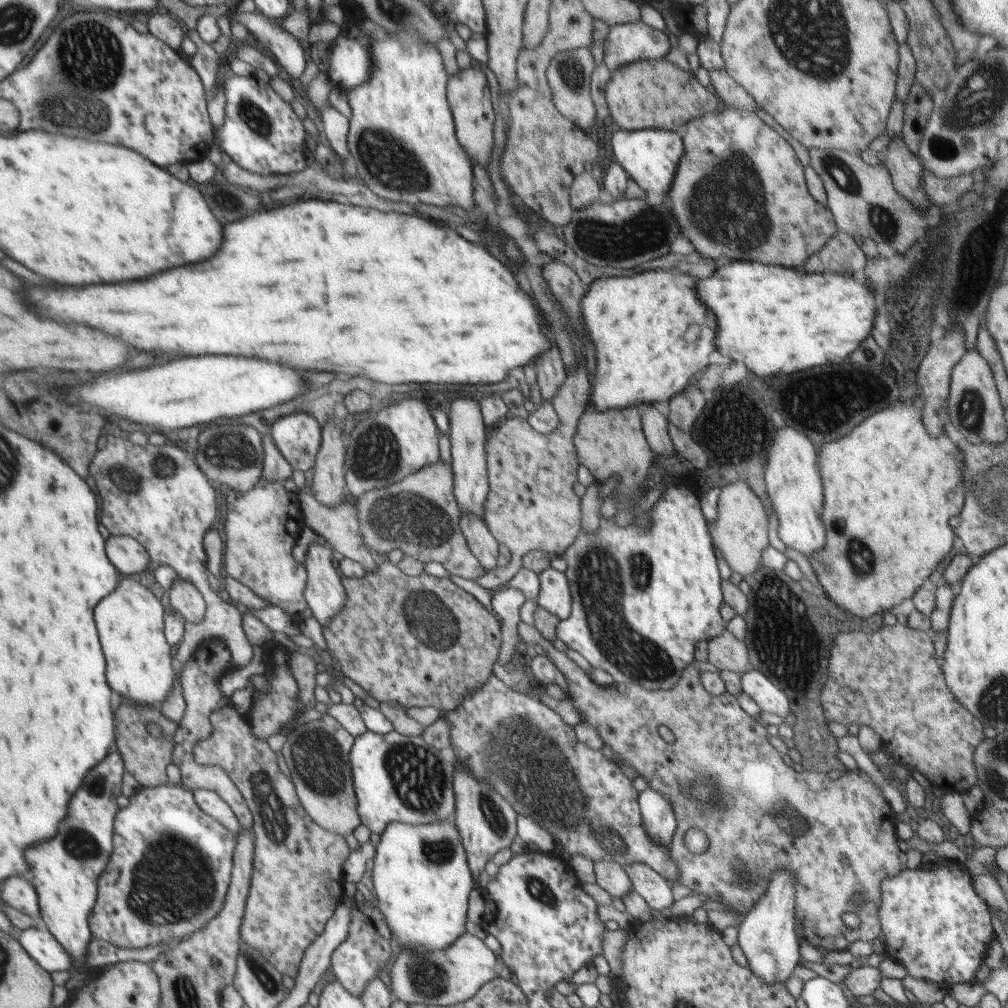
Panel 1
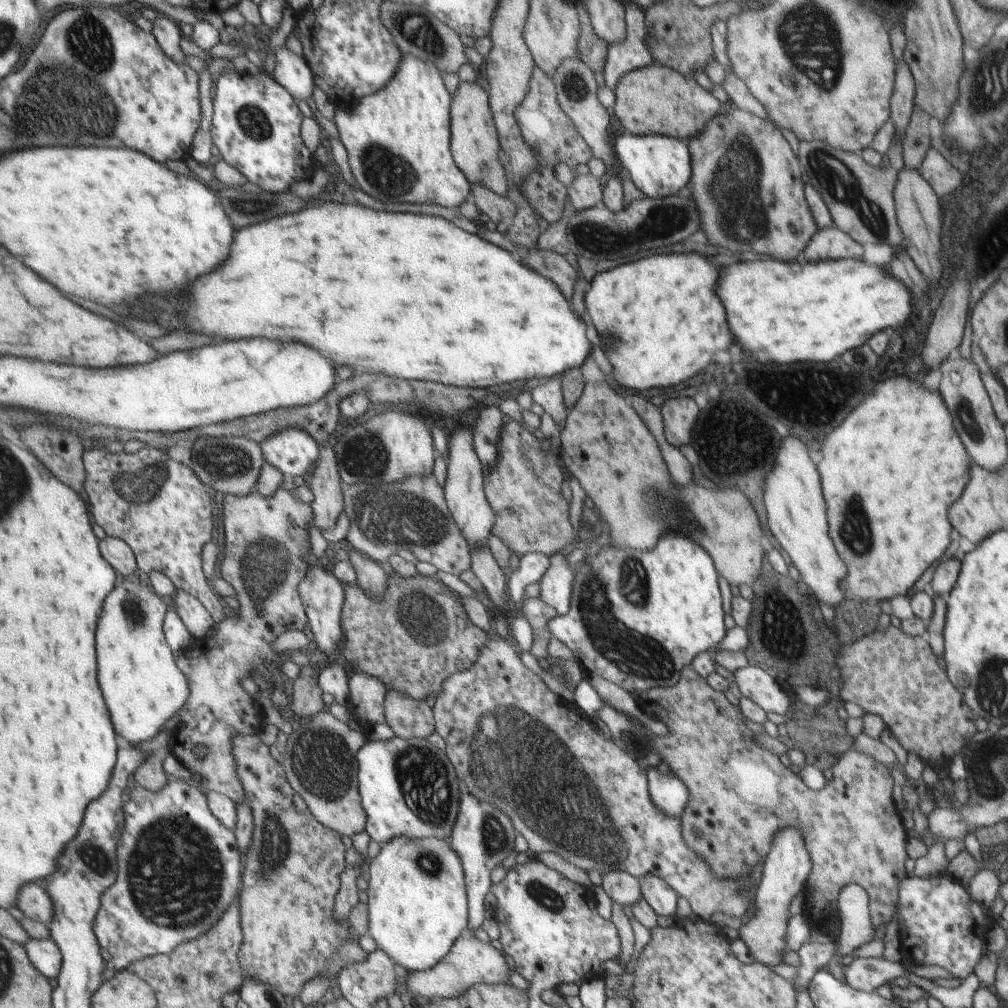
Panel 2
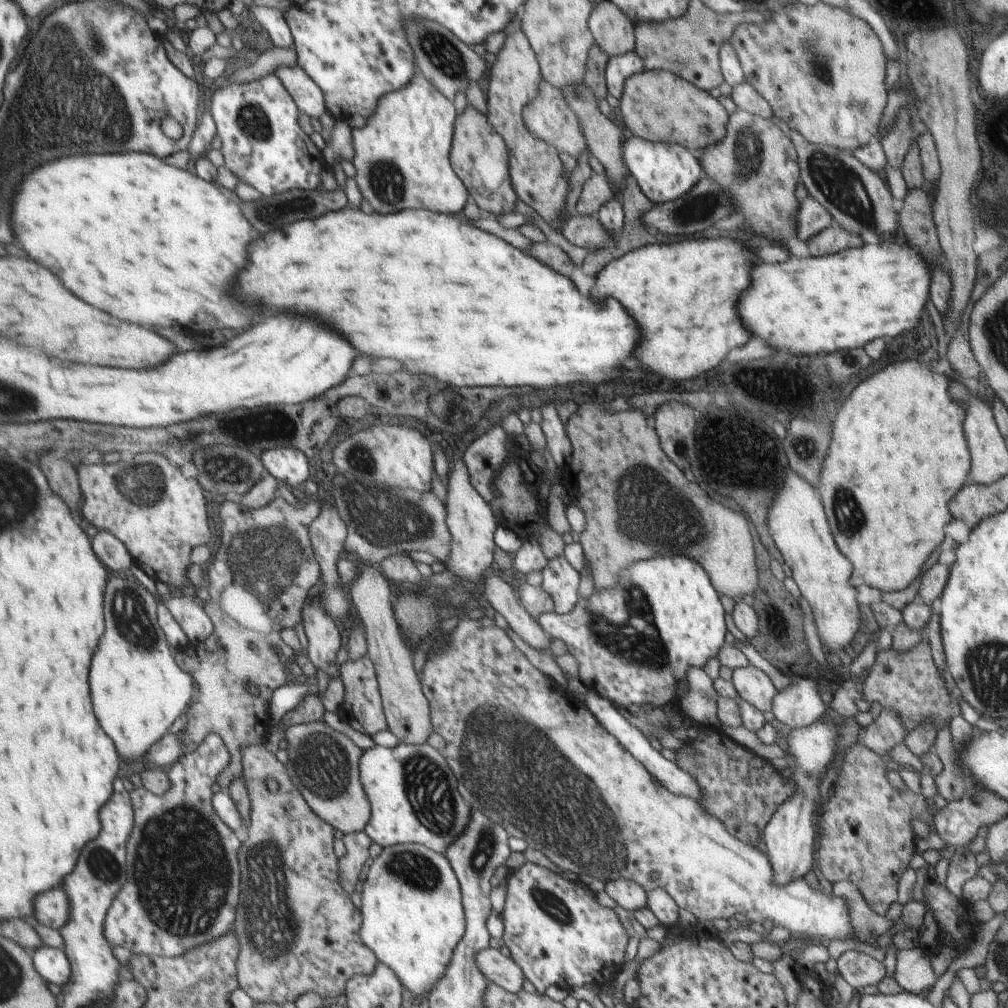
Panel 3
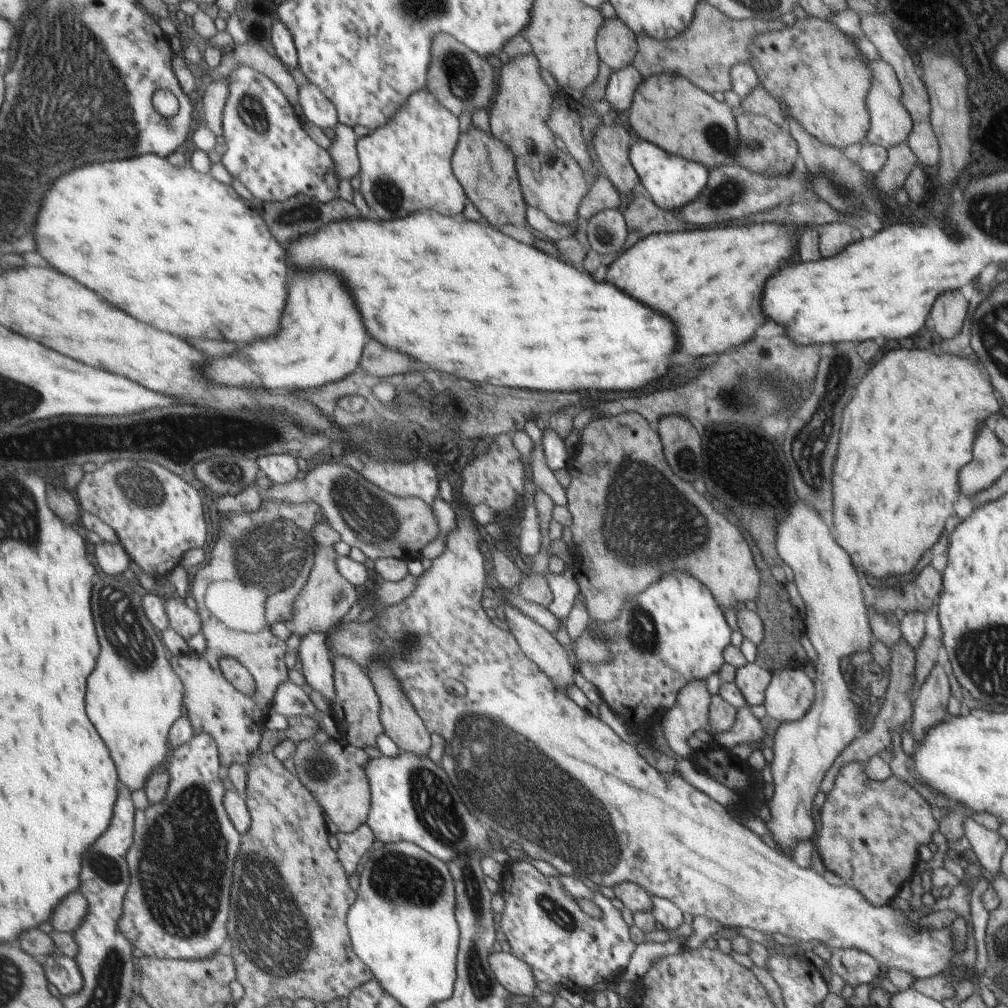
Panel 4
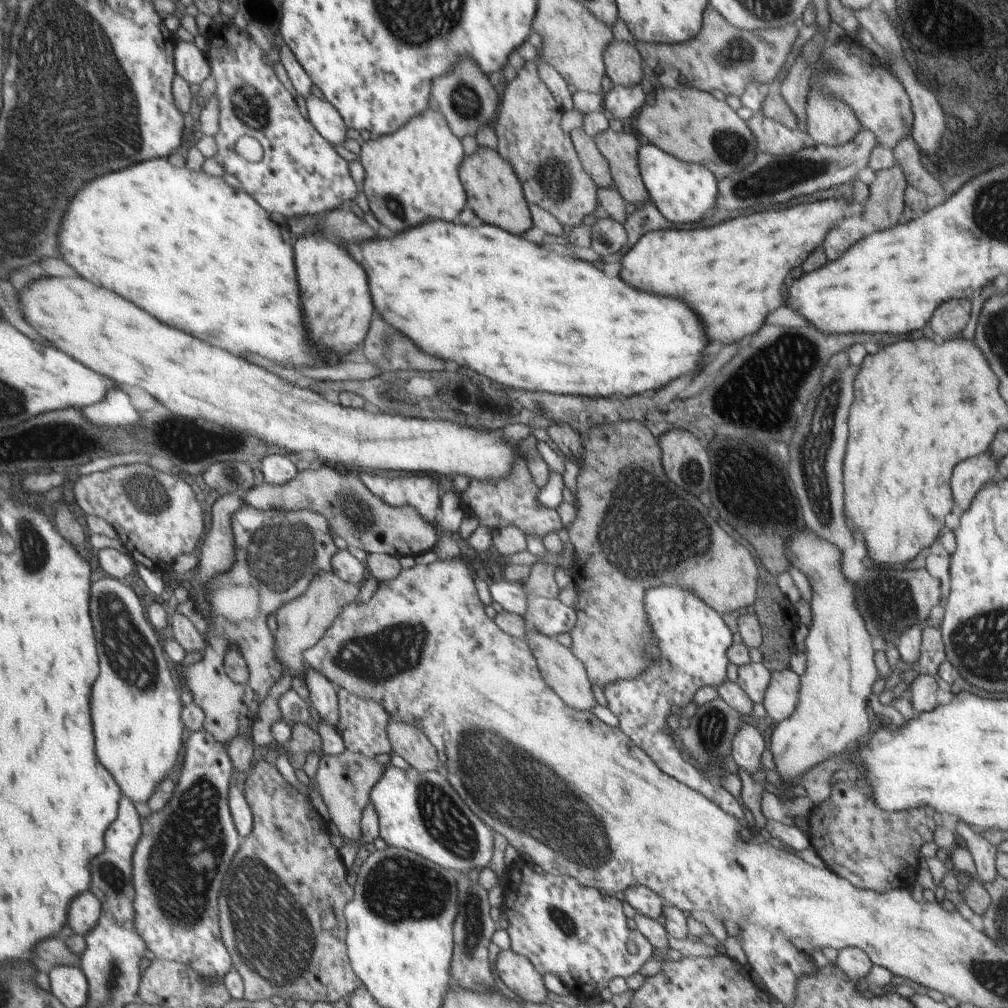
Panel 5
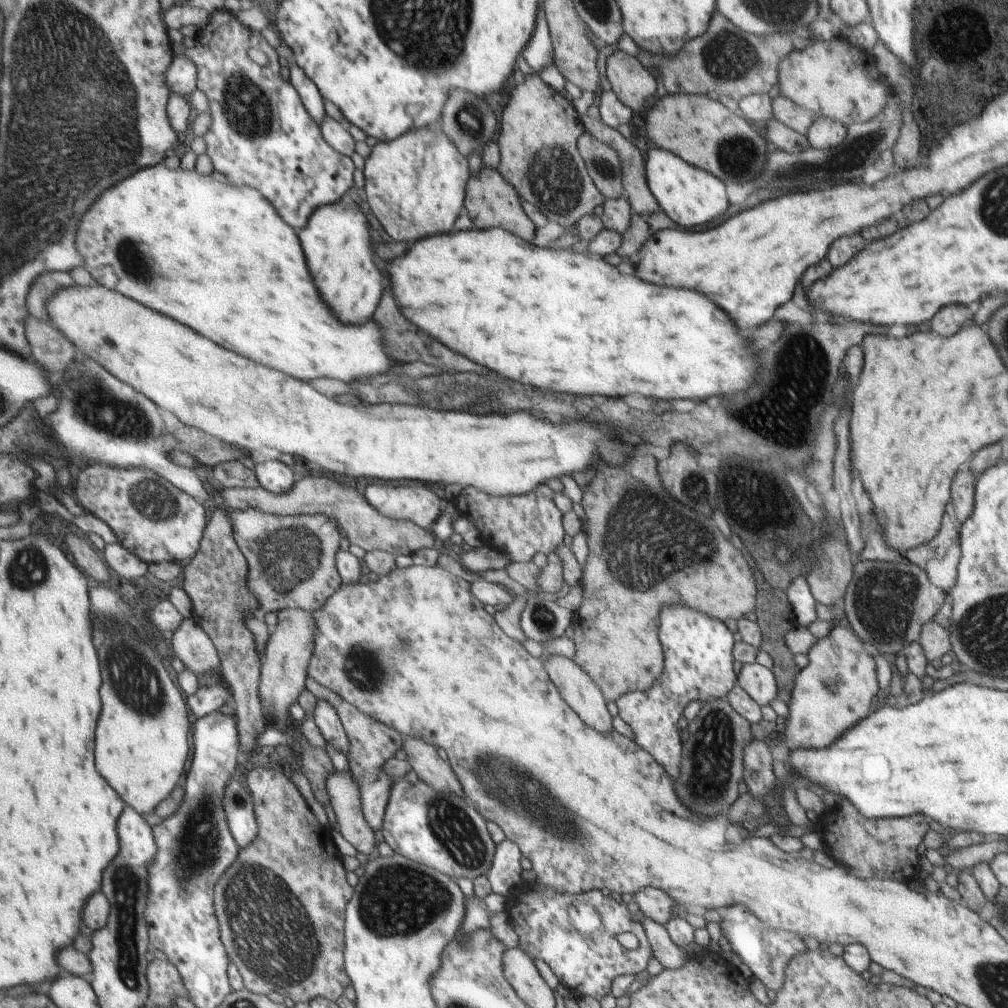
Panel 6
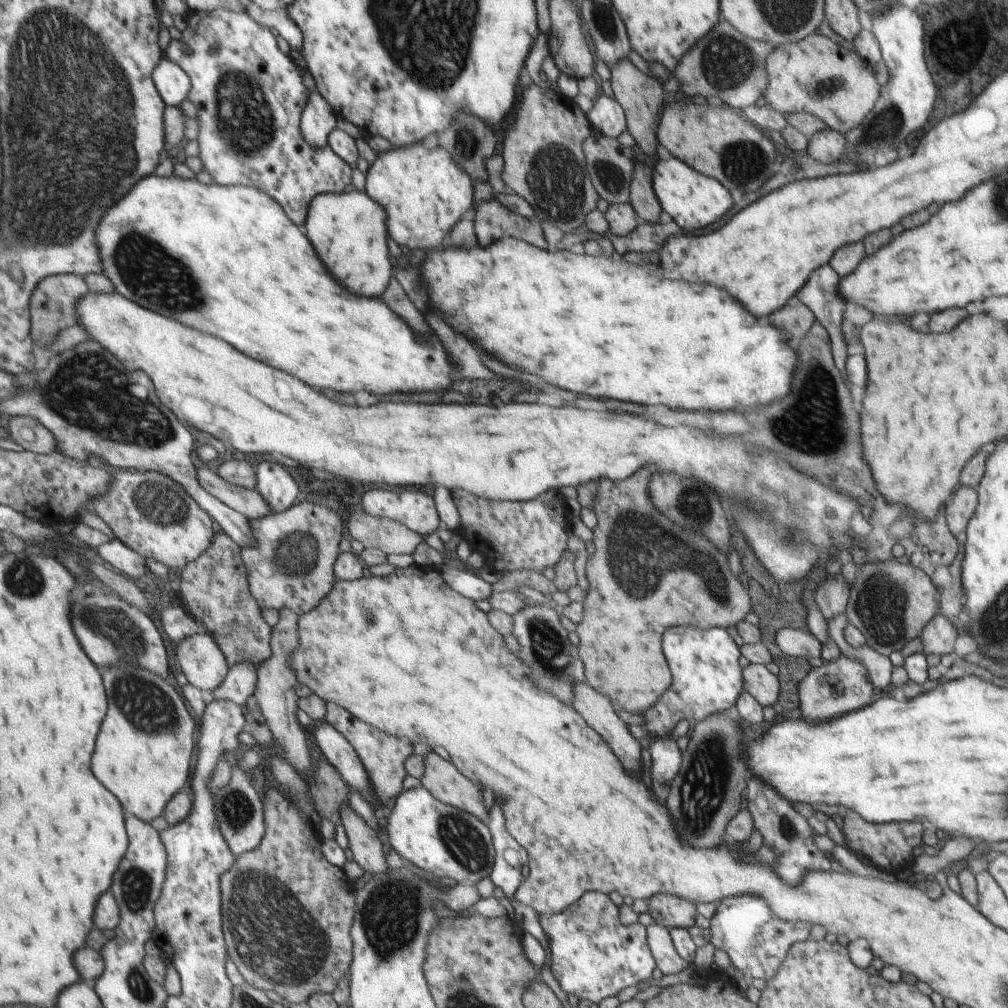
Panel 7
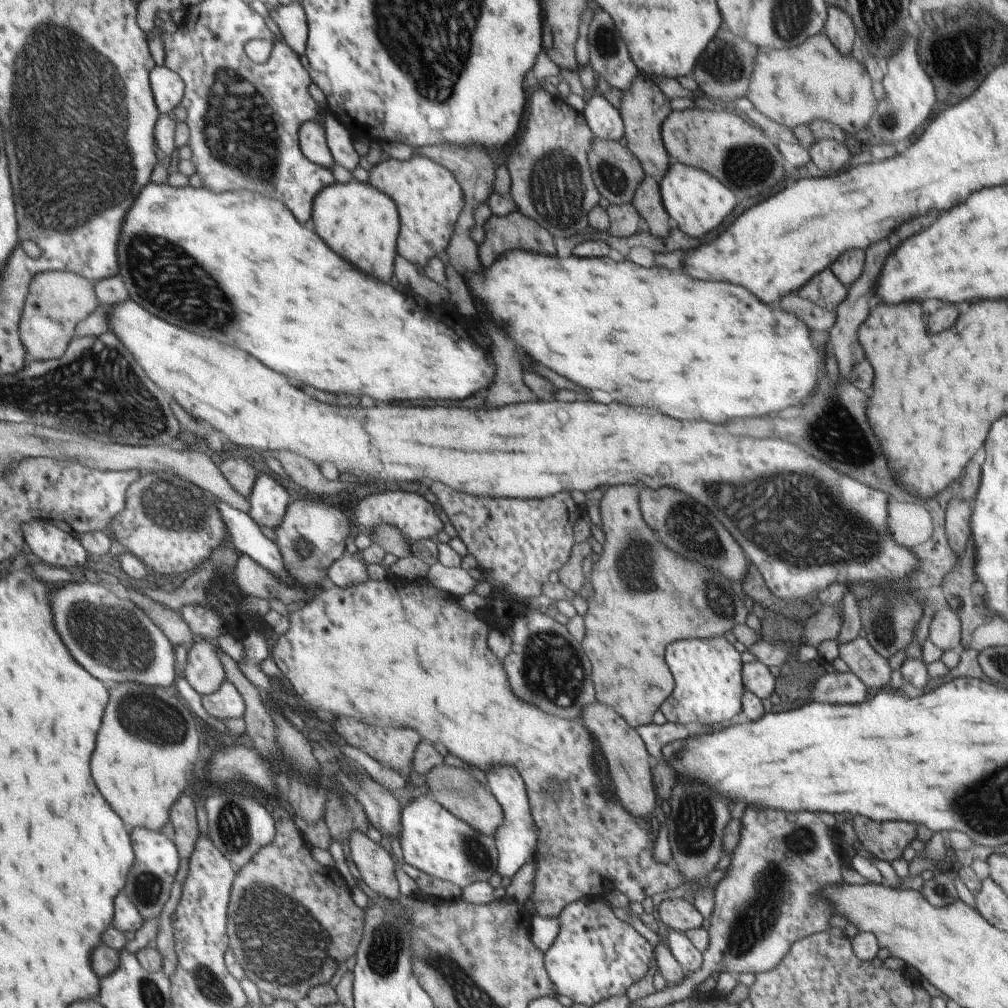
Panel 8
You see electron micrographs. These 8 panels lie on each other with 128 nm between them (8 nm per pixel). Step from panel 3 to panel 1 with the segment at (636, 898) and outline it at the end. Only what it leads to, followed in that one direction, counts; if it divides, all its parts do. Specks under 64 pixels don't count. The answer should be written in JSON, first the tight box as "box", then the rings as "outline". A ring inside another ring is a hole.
{"box":[593,860,632,898],"outline":[[[604,860],[593,862],[593,864],[596,884],[611,897],[621,898],[631,891],[632,883],[622,865],[615,861]]]}

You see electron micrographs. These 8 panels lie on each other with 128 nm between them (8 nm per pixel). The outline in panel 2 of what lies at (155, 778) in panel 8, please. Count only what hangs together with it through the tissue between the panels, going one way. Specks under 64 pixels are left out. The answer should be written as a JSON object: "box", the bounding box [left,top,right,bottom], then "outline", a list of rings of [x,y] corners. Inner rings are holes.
{"box":[97,577,190,746],"outline":[[[133,577],[119,578],[119,586],[113,596],[105,600],[103,618],[97,630],[97,650],[101,660],[101,688],[105,688],[105,700],[109,700],[109,712],[113,712],[113,722],[122,745],[137,746],[152,739],[163,730],[165,722],[180,708],[185,706],[190,695],[188,677],[176,663],[177,654],[166,639],[164,620],[167,604],[153,594],[152,585]]]}

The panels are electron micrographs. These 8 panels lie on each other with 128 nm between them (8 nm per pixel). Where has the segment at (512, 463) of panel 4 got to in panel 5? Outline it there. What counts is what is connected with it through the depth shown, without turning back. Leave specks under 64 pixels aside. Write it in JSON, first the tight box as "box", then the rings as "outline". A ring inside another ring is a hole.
{"box":[461,461,562,537],"outline":[[[525,461],[513,464],[513,470],[503,480],[471,480],[467,486],[467,492],[461,492],[461,504],[467,508],[464,511],[469,516],[474,515],[479,525],[490,530],[514,525],[525,535],[538,535],[543,537],[549,532],[557,533],[561,530],[562,523],[555,509],[545,509],[536,504],[536,495],[539,489],[531,482],[531,474],[525,468]]]}

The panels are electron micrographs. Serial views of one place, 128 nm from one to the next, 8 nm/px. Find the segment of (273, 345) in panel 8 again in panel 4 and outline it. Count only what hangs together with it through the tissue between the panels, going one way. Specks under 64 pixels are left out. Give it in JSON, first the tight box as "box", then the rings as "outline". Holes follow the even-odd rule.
{"box":[34,154,289,344],"outline":[[[145,154],[145,156],[135,156],[129,160],[109,160],[109,162],[75,168],[59,176],[55,184],[51,184],[51,190],[45,194],[41,202],[41,210],[37,216],[37,232],[34,236],[39,254],[45,260],[49,260],[49,264],[53,264],[57,270],[65,272],[67,276],[73,276],[87,288],[97,290],[99,296],[103,296],[105,300],[111,300],[111,304],[115,304],[123,312],[137,316],[137,320],[145,320],[147,324],[153,324],[177,336],[207,338],[207,340],[225,338],[235,344],[251,344],[257,338],[267,338],[277,334],[275,328],[279,328],[281,324],[281,314],[287,304],[287,276],[289,276],[283,246],[269,232],[265,220],[261,218],[259,210],[253,208],[251,202],[243,200],[231,186],[222,184],[211,174],[198,172],[191,164],[177,168],[169,162],[169,158]]]}

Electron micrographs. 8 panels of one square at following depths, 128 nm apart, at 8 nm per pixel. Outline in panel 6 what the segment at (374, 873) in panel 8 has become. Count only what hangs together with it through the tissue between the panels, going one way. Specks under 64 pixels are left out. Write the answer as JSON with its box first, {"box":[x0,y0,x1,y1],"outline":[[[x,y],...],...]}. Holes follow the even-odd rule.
{"box":[327,772,375,854],"outline":[[[333,772],[327,778],[330,802],[336,815],[339,832],[357,853],[375,854],[375,834],[363,816],[360,792],[353,772]]]}

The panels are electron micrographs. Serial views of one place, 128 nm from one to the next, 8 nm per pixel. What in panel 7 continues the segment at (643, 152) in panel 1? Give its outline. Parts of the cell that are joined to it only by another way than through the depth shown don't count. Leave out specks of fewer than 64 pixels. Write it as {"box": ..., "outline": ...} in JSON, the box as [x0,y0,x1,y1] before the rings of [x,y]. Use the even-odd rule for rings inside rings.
{"box":[652,155,733,232],"outline":[[[672,155],[659,158],[655,162],[652,170],[652,188],[659,207],[685,232],[701,230],[717,222],[733,204],[729,192],[719,181],[696,172]]]}

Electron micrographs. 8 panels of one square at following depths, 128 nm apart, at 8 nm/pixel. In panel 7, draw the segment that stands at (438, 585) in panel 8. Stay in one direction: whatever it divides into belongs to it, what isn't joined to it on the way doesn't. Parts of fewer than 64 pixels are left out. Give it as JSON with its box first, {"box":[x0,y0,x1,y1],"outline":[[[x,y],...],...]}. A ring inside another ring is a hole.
{"box":[439,565,491,600],"outline":[[[441,565],[439,567],[441,578],[445,581],[445,584],[461,594],[463,597],[467,597],[469,600],[486,600],[491,594],[491,586],[487,582],[483,582],[481,578],[471,574],[467,570],[458,570],[453,566]]]}

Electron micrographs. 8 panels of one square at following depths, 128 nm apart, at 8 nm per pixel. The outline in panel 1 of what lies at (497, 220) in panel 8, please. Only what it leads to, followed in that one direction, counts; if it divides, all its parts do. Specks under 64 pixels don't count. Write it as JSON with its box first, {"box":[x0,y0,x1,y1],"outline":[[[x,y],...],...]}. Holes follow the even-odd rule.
{"box":[447,64,493,169],"outline":[[[469,64],[467,68],[457,69],[447,80],[447,102],[451,110],[457,140],[466,148],[470,159],[477,161],[485,169],[489,150],[493,144],[493,108],[489,102],[489,90],[485,84],[485,74]]]}

